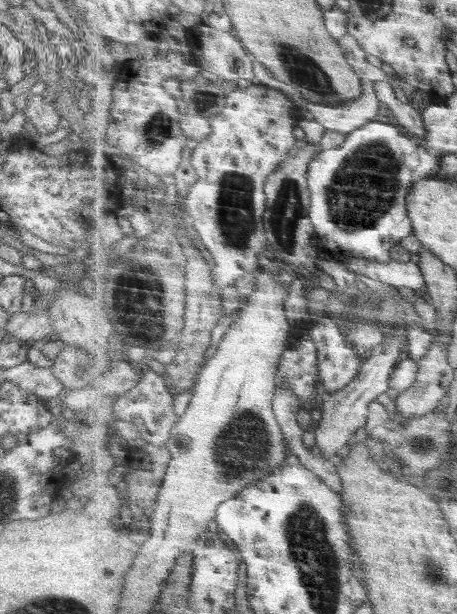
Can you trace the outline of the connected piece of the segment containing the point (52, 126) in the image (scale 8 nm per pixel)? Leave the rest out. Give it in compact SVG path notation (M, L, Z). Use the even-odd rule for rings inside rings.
M27 94L25 108L25 120L35 126L38 135L52 134L60 126L59 114L51 104L47 104L47 98L43 94Z

